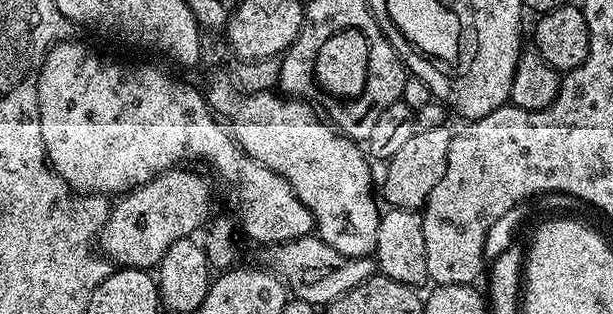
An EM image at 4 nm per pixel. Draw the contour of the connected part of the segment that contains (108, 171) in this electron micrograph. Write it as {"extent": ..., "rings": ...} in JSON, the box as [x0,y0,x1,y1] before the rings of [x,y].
{"extent":[38,40,315,248],"rings":[[[59,40],[55,42],[46,54],[42,71],[38,77],[38,103],[40,104],[40,128],[42,129],[44,144],[46,145],[46,156],[50,160],[52,169],[70,185],[71,191],[79,194],[121,196],[135,190],[138,186],[143,186],[146,182],[150,182],[158,174],[165,174],[166,171],[181,167],[183,164],[194,164],[194,161],[199,158],[200,161],[207,162],[226,181],[226,186],[230,189],[230,198],[234,201],[234,210],[238,213],[238,218],[236,217],[237,225],[240,227],[241,233],[243,230],[252,241],[263,242],[266,248],[273,248],[281,244],[281,242],[296,240],[297,238],[303,238],[315,233],[312,212],[308,212],[308,208],[304,208],[300,196],[296,196],[296,192],[292,192],[292,184],[288,184],[288,180],[284,176],[280,176],[276,172],[269,170],[264,164],[252,160],[238,147],[238,143],[234,140],[234,135],[230,133],[229,129],[219,121],[214,111],[210,109],[210,105],[207,104],[201,89],[193,90],[188,83],[177,82],[172,75],[165,74],[158,66],[129,66],[126,62],[113,62],[112,59],[105,58],[104,55],[97,54],[94,50],[89,50],[82,42],[70,41]]]}

